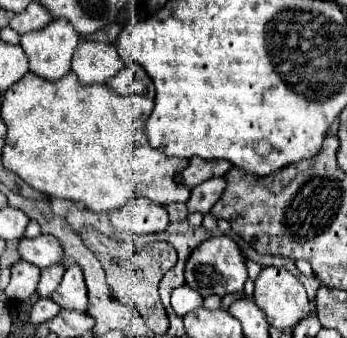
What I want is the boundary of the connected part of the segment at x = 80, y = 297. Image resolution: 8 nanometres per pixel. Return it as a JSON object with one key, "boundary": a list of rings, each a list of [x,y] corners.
{"boundary":[[[69,265],[63,281],[59,285],[59,291],[55,291],[55,297],[59,307],[63,309],[73,309],[79,313],[87,313],[89,297],[87,297],[87,285],[83,279],[83,271],[79,265]]]}

